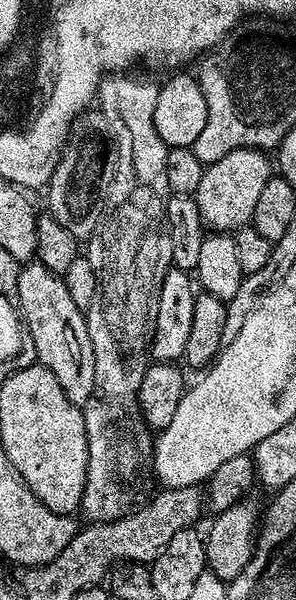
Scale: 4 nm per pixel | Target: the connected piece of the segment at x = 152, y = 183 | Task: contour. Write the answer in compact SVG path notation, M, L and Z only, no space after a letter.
M109 73L100 80L100 87L96 90L98 110L108 122L110 138L116 146L116 172L106 188L105 212L96 232L86 243L86 257L90 265L94 265L96 278L96 296L86 312L94 349L94 393L82 407L88 441L88 465L80 511L85 515L85 520L97 523L110 523L129 514L144 487L144 474L149 474L152 465L154 435L144 422L138 396L140 382L150 366L150 348L156 333L162 285L166 273L173 270L168 228L170 192L166 185L166 153L169 148L162 137L158 137L158 129L154 125L160 83L151 83L132 74L136 73Z

